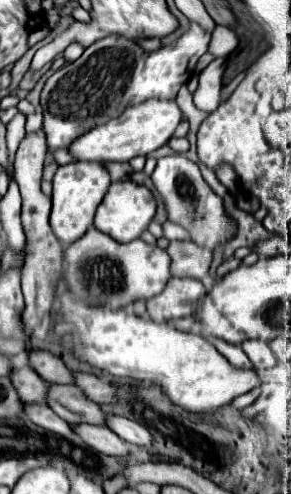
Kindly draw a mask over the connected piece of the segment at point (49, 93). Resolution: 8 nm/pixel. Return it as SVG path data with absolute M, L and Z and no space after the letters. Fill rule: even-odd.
M190 23L190 29L178 41L154 53L144 53L138 43L120 35L110 35L90 45L80 59L60 67L44 83L40 105L44 109L44 133L50 151L54 147L66 149L76 137L118 117L128 105L138 105L150 97L176 99L180 85L192 77L196 61L208 51L208 43L210 35L196 23ZM104 97L114 99L104 107Z

